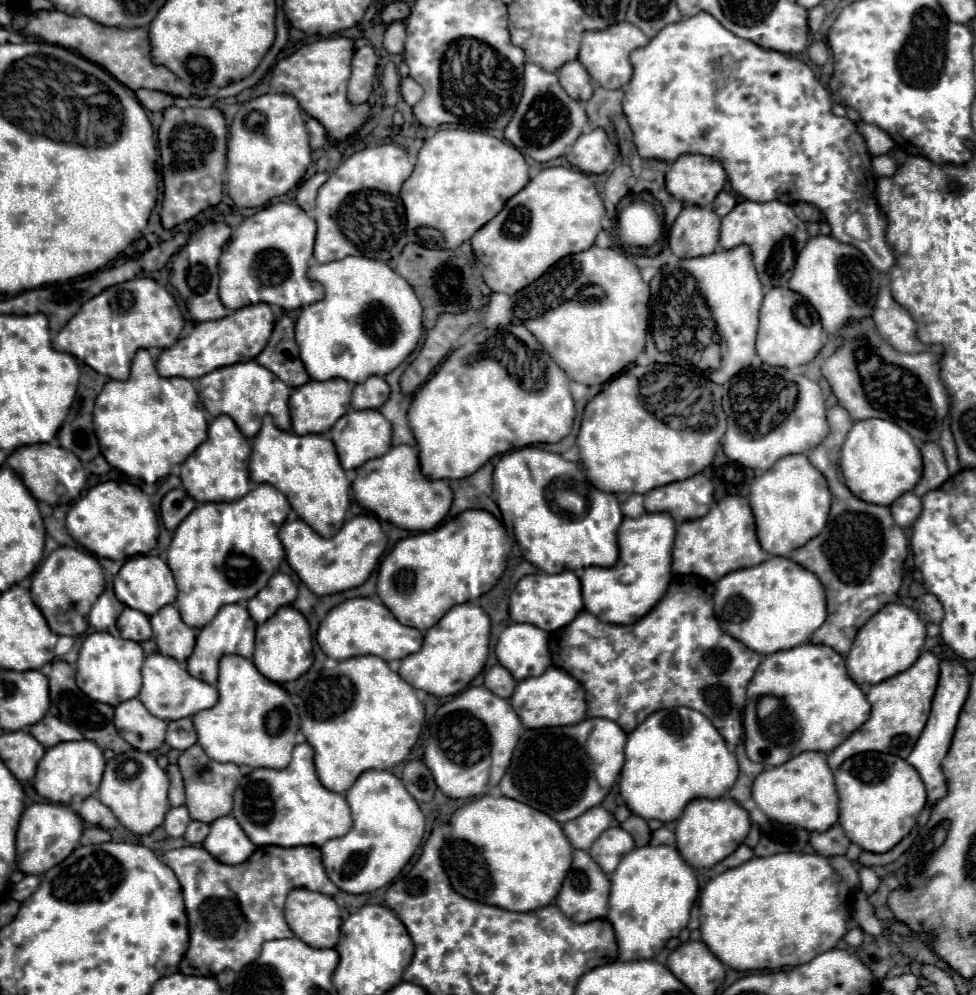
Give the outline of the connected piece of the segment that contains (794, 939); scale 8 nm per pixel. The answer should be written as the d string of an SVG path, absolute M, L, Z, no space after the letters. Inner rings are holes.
M774 854L768 858L752 858L738 868L722 872L701 890L701 940L734 970L778 970L810 962L816 954L832 950L846 934L848 900L842 894L844 882L832 870L828 858L818 854Z

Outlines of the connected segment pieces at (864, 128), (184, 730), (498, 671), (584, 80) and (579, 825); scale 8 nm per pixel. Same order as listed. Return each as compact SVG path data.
M858 122L858 130L864 134L866 144L868 144L868 152L871 156L888 154L895 146L890 135L888 136L887 132L880 130L878 126Z
M182 718L182 720L168 722L166 744L170 744L170 748L176 748L176 750L186 750L188 746L196 744L196 730L192 726L192 720Z
M496 664L484 674L484 686L490 692L494 692L496 696L508 700L512 696L512 690L516 688L516 680L512 678L512 674L508 670L504 670L504 666Z
M578 60L566 62L560 72L558 72L560 84L564 86L564 90L568 92L570 98L576 98L580 102L586 102L592 98L594 94L594 84L588 76L588 72L584 70L584 66Z
M594 806L592 810L584 812L580 818L562 824L566 838L570 840L572 848L588 850L592 842L612 824L612 814L602 806Z

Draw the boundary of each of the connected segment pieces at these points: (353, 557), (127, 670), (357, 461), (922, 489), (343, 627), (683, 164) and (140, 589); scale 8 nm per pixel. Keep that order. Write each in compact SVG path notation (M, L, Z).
M356 516L332 538L322 538L306 522L294 520L280 528L280 540L290 568L316 596L336 594L364 584L386 550L386 536L376 516Z
M94 632L84 640L84 644L80 648L76 684L92 700L104 702L110 706L118 706L120 702L126 702L128 698L138 696L140 686L142 686L142 676L140 676L142 662L144 662L144 650L138 642L114 638L108 632Z
M350 410L330 430L330 438L338 450L344 470L360 468L364 462L378 458L390 450L390 422L378 410Z
M932 442L924 444L922 458L924 458L924 474L922 474L922 480L918 482L918 486L914 488L914 492L918 496L924 496L928 490L938 490L950 478L940 446L936 446Z
M352 598L338 604L326 614L316 632L316 642L322 648L322 652L334 660L344 660L360 654L374 654L390 662L402 660L408 654L420 650L422 634L416 628L400 624L384 604L372 598Z
M686 154L680 156L676 162L666 172L666 190L672 194L676 200L684 204L694 204L694 206L710 206L716 198L718 192L722 192L726 182L726 172L722 164L710 156L700 156L700 154Z
M152 554L128 558L126 564L120 568L118 576L114 578L114 592L122 604L144 612L146 616L156 614L162 606L174 604L176 600L176 584L172 572L168 570L168 564L160 556L152 556Z

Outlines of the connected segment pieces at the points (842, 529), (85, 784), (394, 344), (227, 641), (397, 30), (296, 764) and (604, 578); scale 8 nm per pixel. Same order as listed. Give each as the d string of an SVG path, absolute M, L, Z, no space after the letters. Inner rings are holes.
M842 406L830 408L828 424L830 434L820 446L806 452L806 456L812 466L818 468L828 480L828 488L832 494L830 518L822 534L812 538L808 544L796 548L788 558L800 562L800 566L816 574L826 590L828 620L812 634L810 642L832 646L842 658L846 658L860 626L864 626L864 622L868 622L868 618L872 618L872 614L876 614L880 606L898 600L898 590L902 586L902 568L908 556L908 540L902 528L896 526L888 506L876 506L856 498L838 478L840 448L848 430L854 424L848 412Z
M88 740L60 742L48 748L44 758L40 760L36 778L34 778L34 788L40 796L44 796L50 802L80 804L84 798L96 794L104 774L104 766L106 766L106 760L102 756L102 750L94 742L88 742Z
M356 256L308 268L308 278L320 282L326 292L324 300L302 308L296 320L296 344L312 380L344 378L346 382L360 384L374 374L385 376L412 354L422 336L422 320L414 320L412 328L412 320L392 316L392 312L382 306L384 298L388 298L388 282L396 282L392 274L394 270L380 260ZM372 282L384 282L384 286L376 286L376 290L384 290L384 294L380 294L380 302L360 306L360 302L368 298L368 286L372 286ZM359 316L360 323L352 323L352 318Z
M242 604L222 606L220 612L216 614L216 618L200 630L200 634L196 638L194 652L188 658L188 674L192 674L194 678L200 678L200 680L214 686L216 678L218 678L218 660L224 654L238 654L238 656L244 656L244 658L252 656L254 630L256 630L256 624L252 622L248 610Z
M392 22L392 24L388 24L386 34L384 34L384 48L390 54L402 54L404 52L404 38L406 38L404 24L402 22Z
M298 744L292 762L282 770L258 768L246 776L234 792L232 816L256 846L322 846L332 838L344 836L352 828L345 793L326 790L314 770L314 750L310 744Z
M644 514L640 518L624 518L618 530L620 558L614 568L586 568L582 574L584 608L608 624L634 624L646 616L664 596L672 562L674 520L670 514Z

